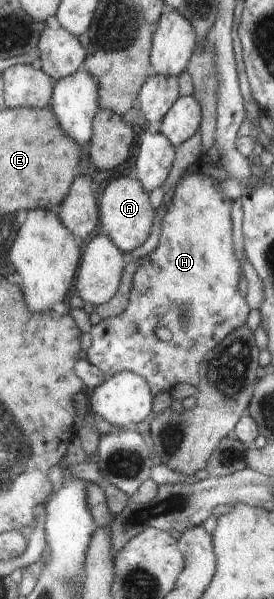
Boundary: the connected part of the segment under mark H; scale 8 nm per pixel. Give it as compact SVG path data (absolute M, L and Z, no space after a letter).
M199 170L185 173L174 188L174 195L168 207L167 213L163 215L160 224L160 233L157 248L153 252L144 255L139 259L139 265L134 274L131 294L127 308L119 315L102 319L98 324L91 327L89 333L92 336L92 344L87 350L87 360L99 368L105 378L112 377L119 371L131 371L143 377L150 386L152 394L170 392L171 388L178 384L190 384L197 387L200 381L199 367L205 354L213 350L225 337L228 337L234 330L240 329L247 322L247 315L250 310L245 302L245 297L241 295L239 286L239 273L242 271L235 249L233 248L233 225L231 223L231 202L223 193L217 191L219 180L209 177Z

